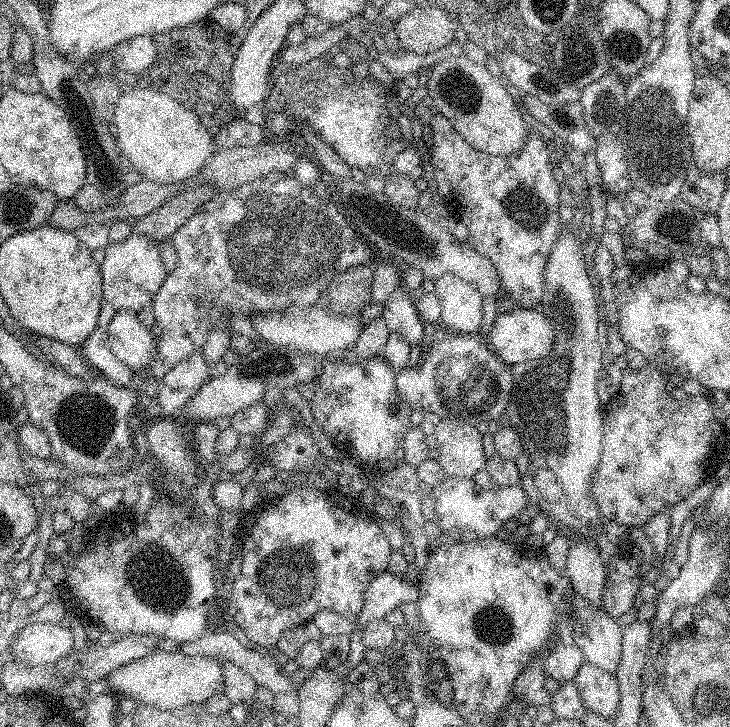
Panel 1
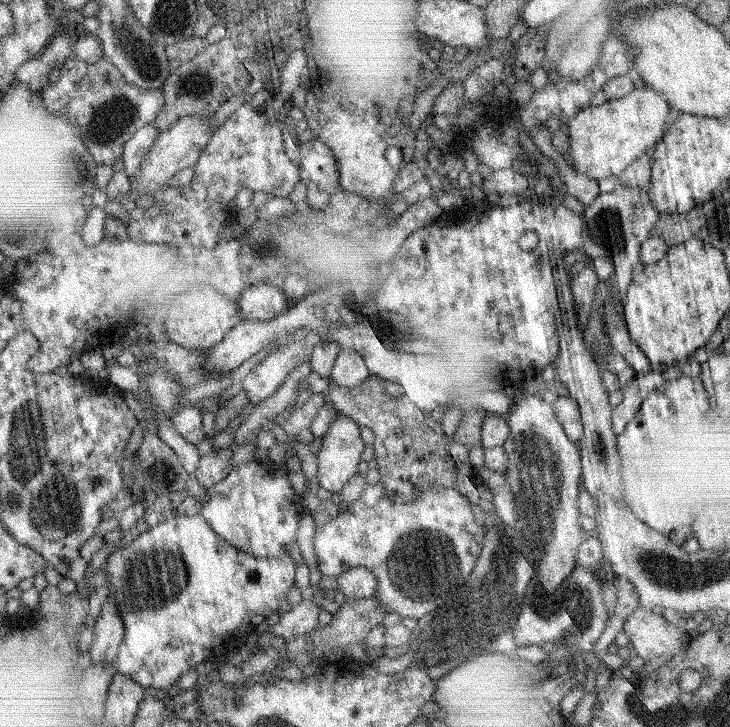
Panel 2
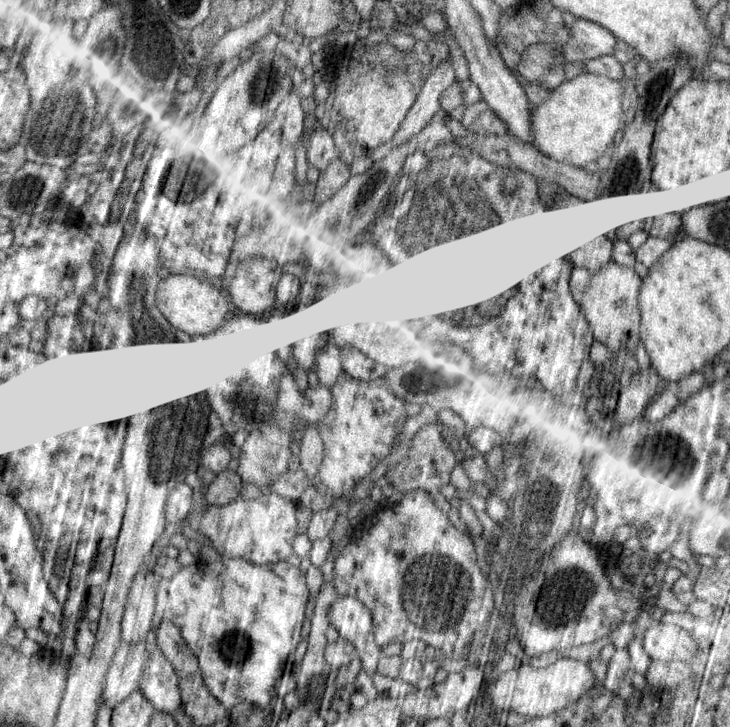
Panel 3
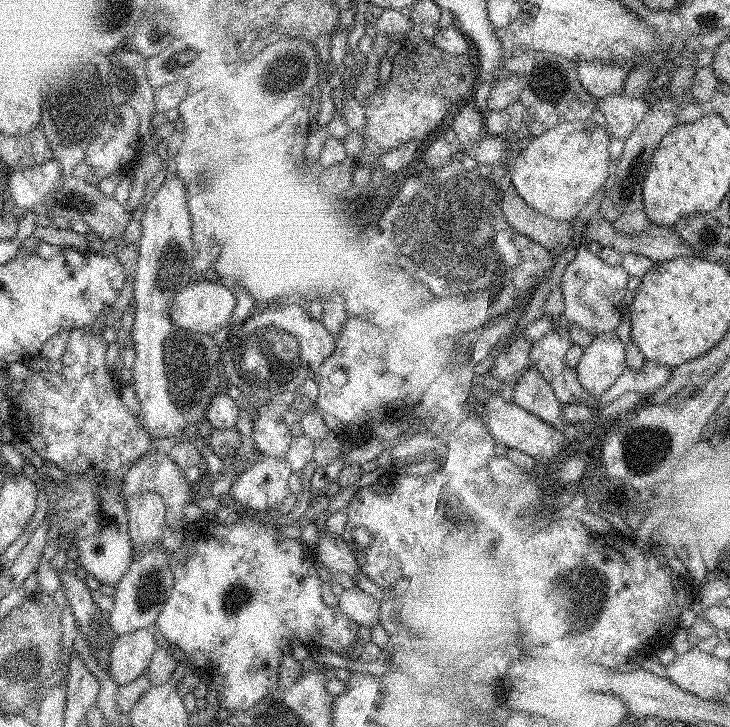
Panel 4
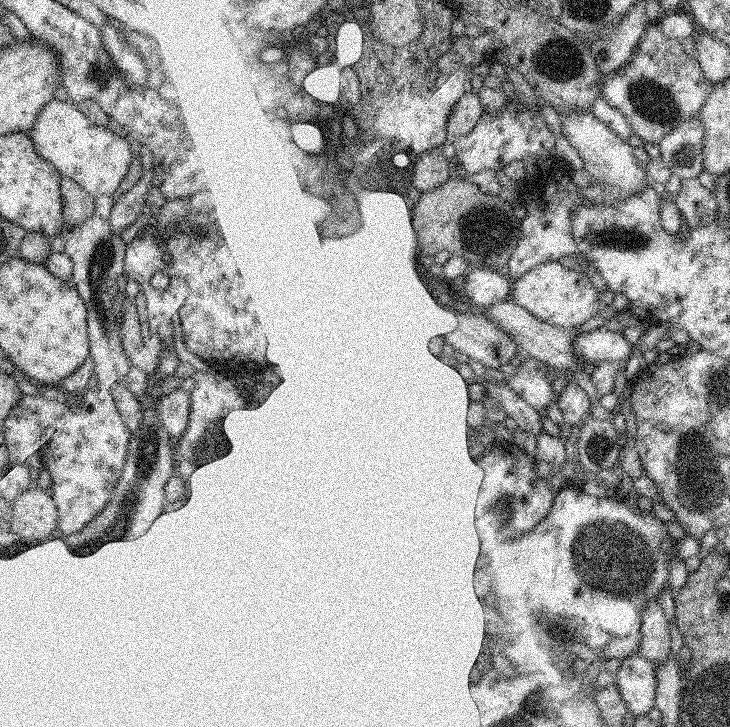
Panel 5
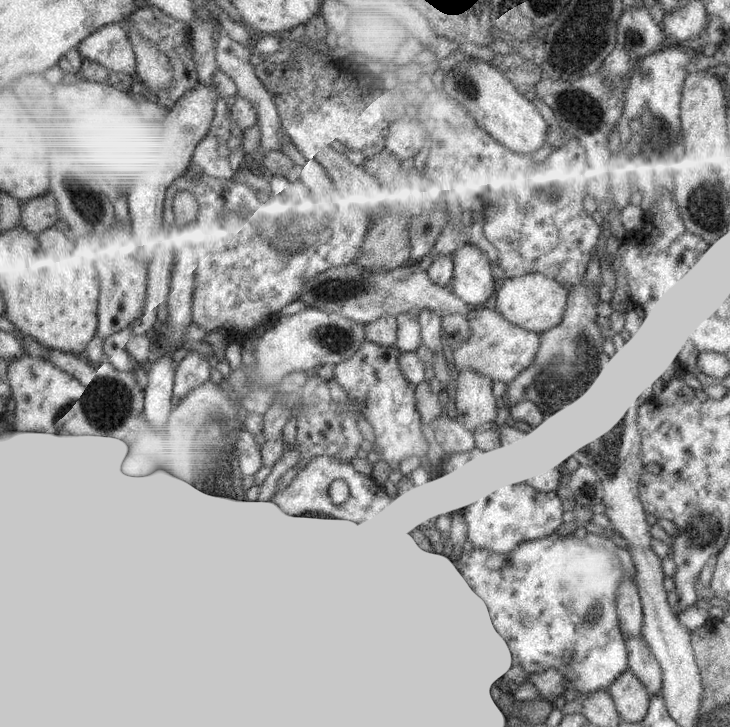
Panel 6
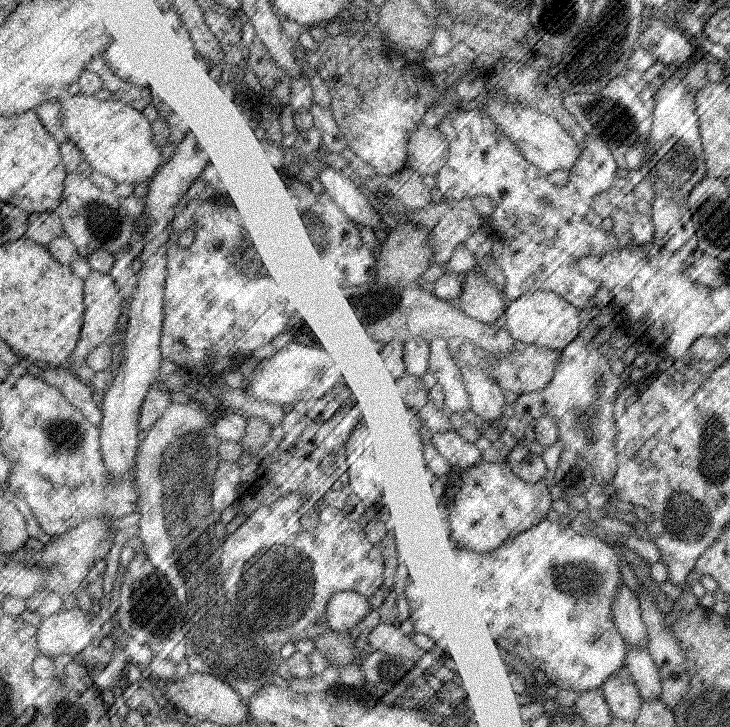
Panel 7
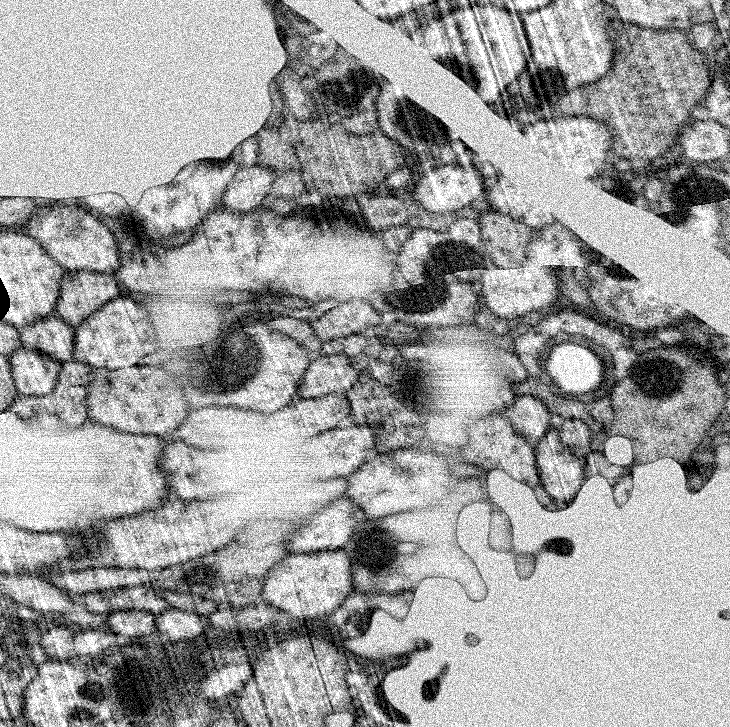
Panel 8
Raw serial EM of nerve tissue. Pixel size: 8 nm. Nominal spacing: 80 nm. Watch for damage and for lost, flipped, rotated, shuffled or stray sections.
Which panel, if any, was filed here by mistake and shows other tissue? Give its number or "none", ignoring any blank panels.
8

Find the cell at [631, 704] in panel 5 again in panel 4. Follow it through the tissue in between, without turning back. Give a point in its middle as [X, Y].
[130, 657]

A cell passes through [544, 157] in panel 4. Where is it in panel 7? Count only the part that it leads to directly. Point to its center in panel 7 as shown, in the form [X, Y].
[118, 140]

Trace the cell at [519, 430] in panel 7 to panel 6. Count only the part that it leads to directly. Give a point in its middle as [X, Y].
[570, 379]

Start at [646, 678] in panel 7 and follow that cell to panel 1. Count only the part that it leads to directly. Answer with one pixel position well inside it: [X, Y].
[598, 637]

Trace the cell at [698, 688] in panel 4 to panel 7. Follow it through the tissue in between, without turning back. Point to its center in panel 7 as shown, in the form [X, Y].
[72, 632]

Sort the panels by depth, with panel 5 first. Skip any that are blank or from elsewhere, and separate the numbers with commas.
5, 2, 7, 6, 3, 1, 4

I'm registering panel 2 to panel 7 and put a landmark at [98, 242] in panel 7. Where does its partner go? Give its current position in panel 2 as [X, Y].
[615, 241]

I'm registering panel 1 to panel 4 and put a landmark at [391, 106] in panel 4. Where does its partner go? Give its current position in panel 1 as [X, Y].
[348, 118]

